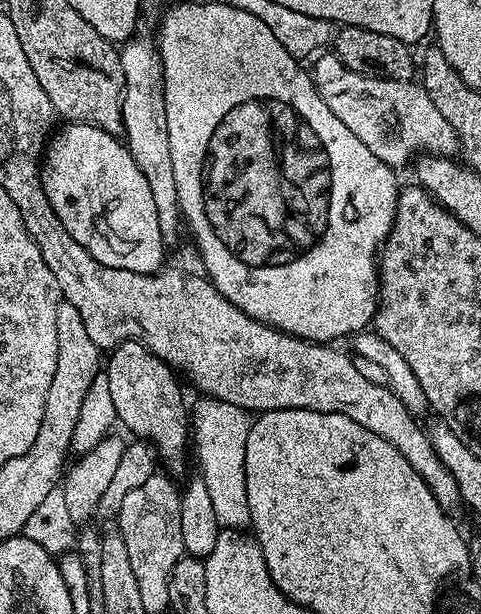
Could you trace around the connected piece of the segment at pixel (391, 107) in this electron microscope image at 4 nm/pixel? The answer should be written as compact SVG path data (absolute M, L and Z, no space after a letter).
M322 53L313 60L312 78L318 96L380 157L389 167L401 169L419 153L454 157L460 148L456 129L436 109L432 97L422 88L421 82L409 79L381 79L348 69L337 55Z

